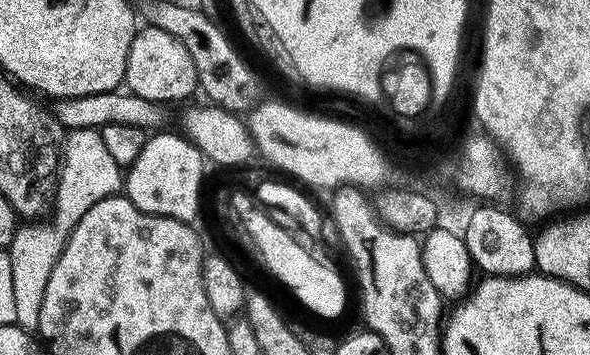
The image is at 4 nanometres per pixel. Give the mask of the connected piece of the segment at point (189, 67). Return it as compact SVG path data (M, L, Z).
M144 25L136 33L129 50L125 79L126 89L130 93L150 102L168 104L167 102L179 102L182 98L189 97L191 93L196 93L198 84L193 56L189 56L181 40L177 40L172 34L156 26Z

